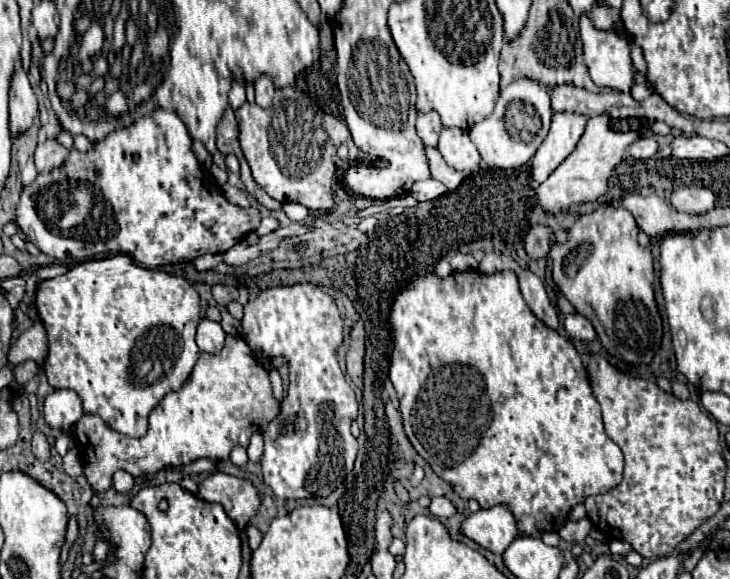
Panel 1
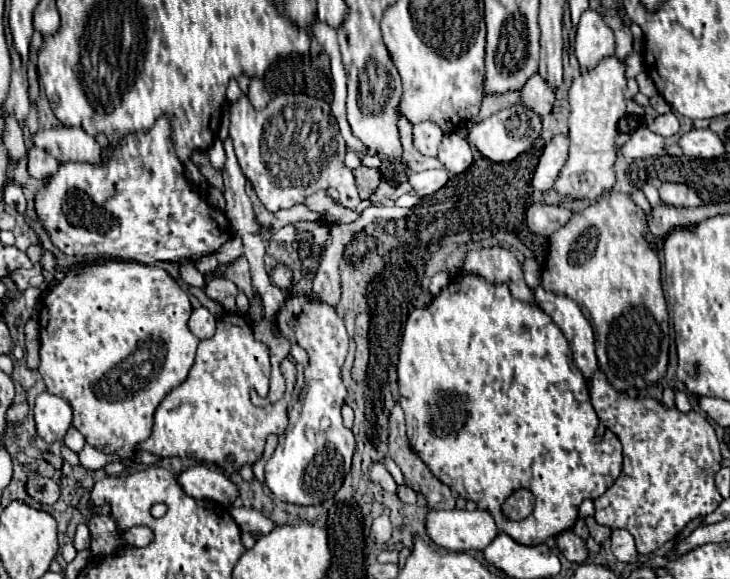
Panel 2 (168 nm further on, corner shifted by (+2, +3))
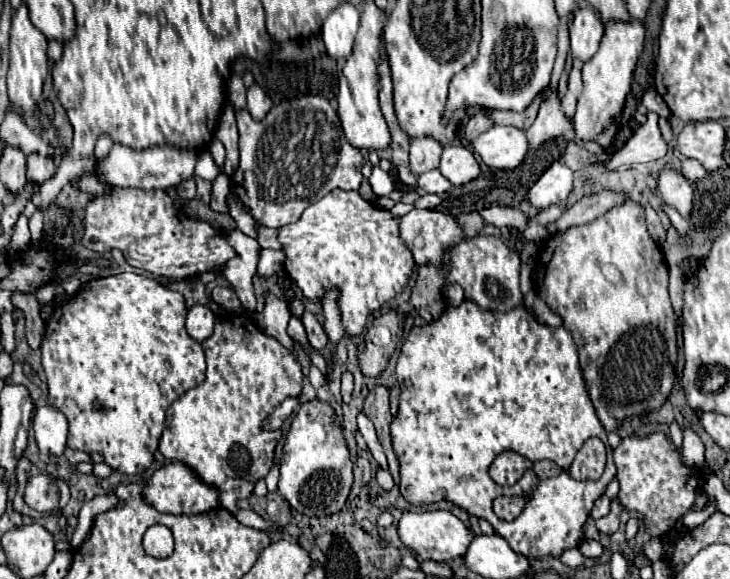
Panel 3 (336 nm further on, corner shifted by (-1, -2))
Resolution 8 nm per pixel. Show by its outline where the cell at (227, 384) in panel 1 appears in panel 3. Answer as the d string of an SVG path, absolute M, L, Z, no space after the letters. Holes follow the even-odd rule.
M227 314L227 316L219 316L217 322L215 322L215 332L203 342L203 350L205 350L205 356L207 356L207 374L205 374L205 380L203 380L199 386L187 390L183 396L179 396L179 398L169 406L165 430L163 430L161 442L159 442L159 452L161 452L167 460L185 462L203 482L207 482L207 484L219 488L219 492L221 492L221 496L219 496L221 506L227 508L231 514L235 514L235 512L237 512L237 500L239 500L239 498L247 498L247 496L253 492L255 482L257 482L259 478L265 478L265 476L267 476L267 472L269 472L269 468L271 468L271 464L273 464L275 446L277 446L277 442L279 442L279 438L281 438L281 432L265 432L265 430L261 430L261 424L263 424L263 420L267 418L267 414L269 414L273 408L277 408L285 398L299 398L301 388L303 388L303 370L301 370L301 364L299 364L297 356L295 356L291 350L287 350L283 344L279 344L275 338L263 334L263 332L255 326L255 320L253 320L251 316L247 316L247 314Z

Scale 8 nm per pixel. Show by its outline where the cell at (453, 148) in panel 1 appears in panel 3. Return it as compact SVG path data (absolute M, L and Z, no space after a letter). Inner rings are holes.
M445 146L439 170L455 186L471 182L481 172L473 152L465 146Z

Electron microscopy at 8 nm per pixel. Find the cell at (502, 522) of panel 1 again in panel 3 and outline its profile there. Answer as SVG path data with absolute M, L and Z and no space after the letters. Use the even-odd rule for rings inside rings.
M427 510L427 512L405 512L399 520L399 538L411 548L419 560L435 560L447 562L451 558L459 558L467 552L467 546L475 538L473 532L451 512L447 510Z

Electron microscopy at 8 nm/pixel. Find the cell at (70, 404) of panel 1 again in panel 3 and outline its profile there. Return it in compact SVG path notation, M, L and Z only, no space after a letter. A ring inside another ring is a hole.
M51 404L39 406L33 416L33 430L41 454L63 454L67 446L67 418L59 408Z

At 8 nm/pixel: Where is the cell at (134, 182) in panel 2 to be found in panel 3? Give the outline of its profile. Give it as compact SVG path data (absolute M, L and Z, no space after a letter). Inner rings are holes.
M111 188L101 196L93 196L85 206L81 246L93 252L117 248L133 268L163 274L173 282L209 270L219 272L235 256L235 250L219 230L209 222L185 216L165 190L141 188Z

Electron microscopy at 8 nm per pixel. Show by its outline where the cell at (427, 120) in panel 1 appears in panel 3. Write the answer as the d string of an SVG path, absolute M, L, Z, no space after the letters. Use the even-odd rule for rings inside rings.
M423 136L423 138L413 138L411 140L411 172L413 174L423 174L427 170L439 168L439 158L443 152L443 144L437 142L431 136Z

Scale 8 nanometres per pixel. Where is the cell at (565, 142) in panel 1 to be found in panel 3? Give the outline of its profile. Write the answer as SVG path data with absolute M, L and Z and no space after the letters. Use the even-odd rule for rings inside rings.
M557 160L533 184L533 188L529 190L529 202L537 208L565 204L571 190L573 190L573 172L561 160Z

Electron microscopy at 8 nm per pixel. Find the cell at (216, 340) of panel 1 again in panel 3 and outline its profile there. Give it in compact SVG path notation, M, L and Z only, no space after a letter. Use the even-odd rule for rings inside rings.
M193 306L189 308L187 312L187 334L197 340L197 342L203 342L205 338L209 338L213 334L213 324L215 324L215 314L207 308L207 306Z

